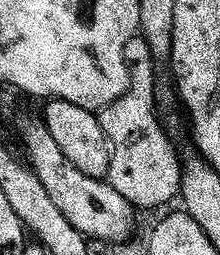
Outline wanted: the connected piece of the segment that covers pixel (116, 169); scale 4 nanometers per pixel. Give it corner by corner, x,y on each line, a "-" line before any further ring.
141,35
127,39
125,61
129,64
129,85
119,99
100,110
101,126
109,141
107,180
123,199
140,210
165,205
181,192
182,158
177,158
153,102
153,66
155,60

